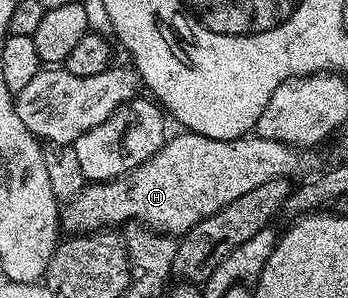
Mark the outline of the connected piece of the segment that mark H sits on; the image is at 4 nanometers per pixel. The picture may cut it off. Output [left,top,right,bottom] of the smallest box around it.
[59,130,313,238]

